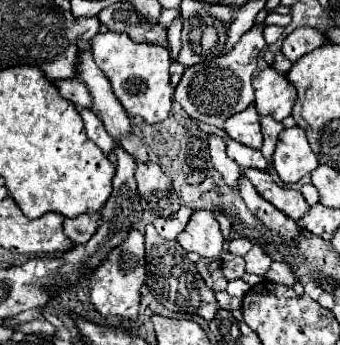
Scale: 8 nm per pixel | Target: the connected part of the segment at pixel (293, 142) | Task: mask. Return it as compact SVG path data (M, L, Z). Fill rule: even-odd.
M301 127L283 129L277 139L271 167L277 171L283 183L295 183L303 175L311 173L319 165L315 153L311 151L305 131Z

